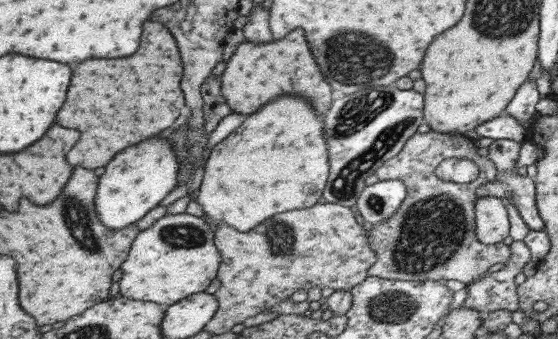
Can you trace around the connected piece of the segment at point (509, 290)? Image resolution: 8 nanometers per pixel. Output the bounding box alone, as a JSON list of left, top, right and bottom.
[461,241,530,316]

